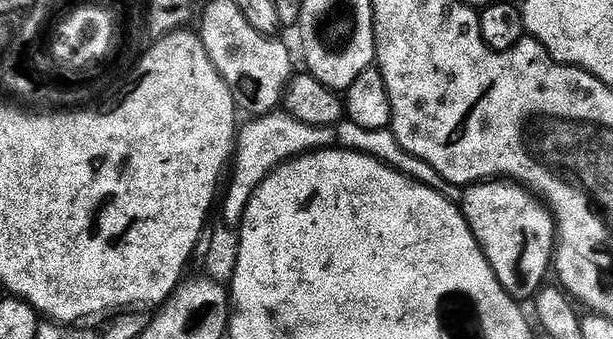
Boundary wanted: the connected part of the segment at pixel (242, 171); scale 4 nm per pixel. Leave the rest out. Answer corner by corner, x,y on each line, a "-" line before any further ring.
283,111
270,112
244,124
237,134
237,142
234,146
233,166
229,175
231,185
223,205
223,219
226,222
224,224
229,227
240,226
241,218
245,215
246,207
250,203
250,197
275,168
298,155
326,150
335,144
334,128
307,125
297,118
291,118

